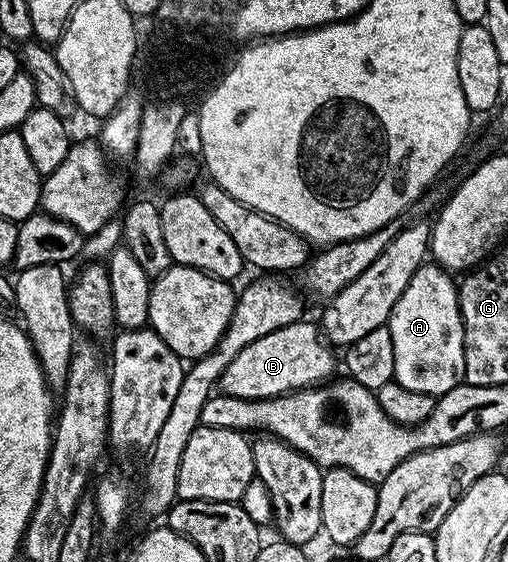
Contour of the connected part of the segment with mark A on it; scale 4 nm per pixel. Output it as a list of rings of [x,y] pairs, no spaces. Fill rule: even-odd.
[[[423,264],[411,275],[404,291],[398,296],[388,322],[394,348],[393,380],[408,387],[408,391],[420,391],[435,399],[456,388],[466,372],[466,328],[462,326],[462,310],[458,307],[459,286],[456,281],[454,285],[450,277],[453,276],[437,264]]]

